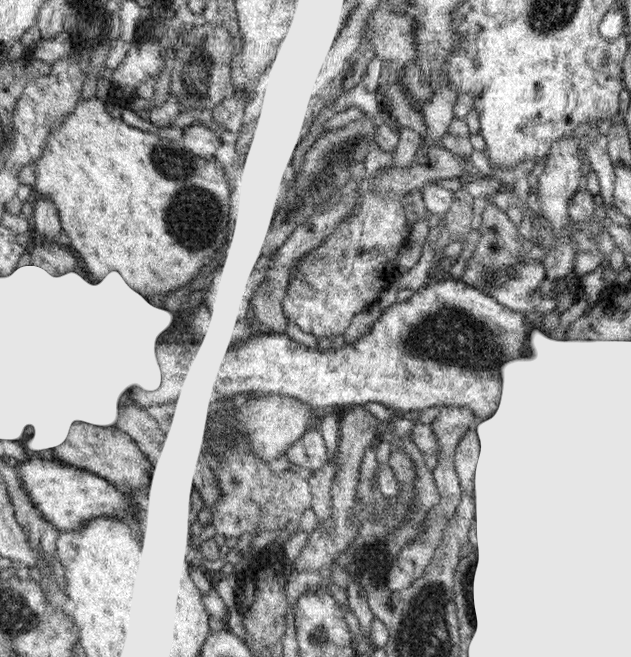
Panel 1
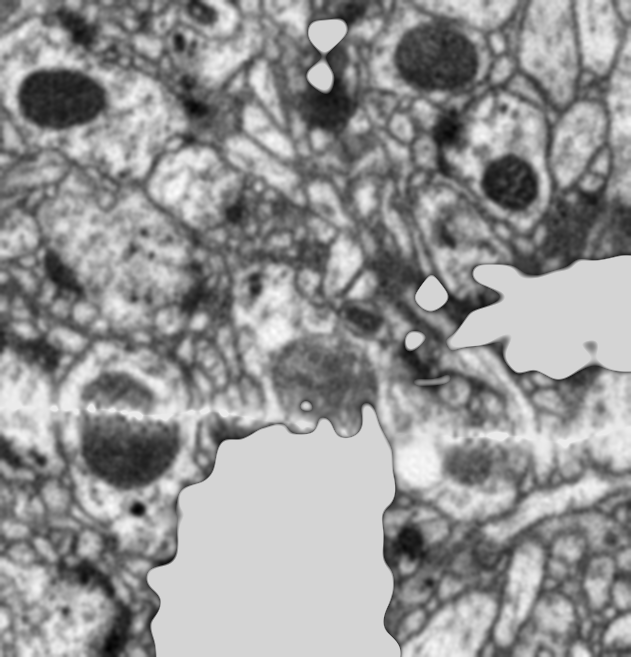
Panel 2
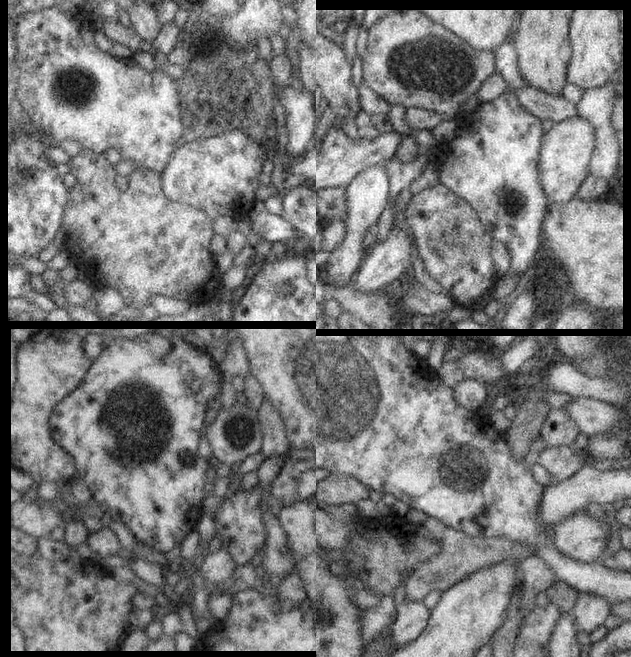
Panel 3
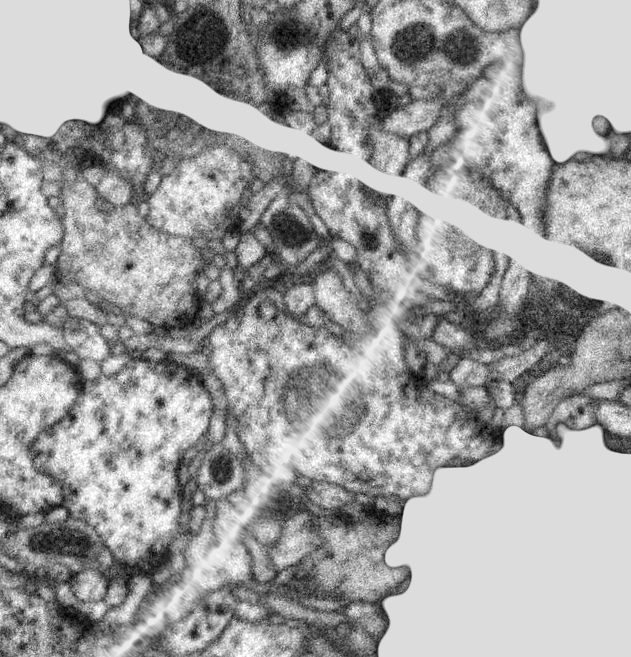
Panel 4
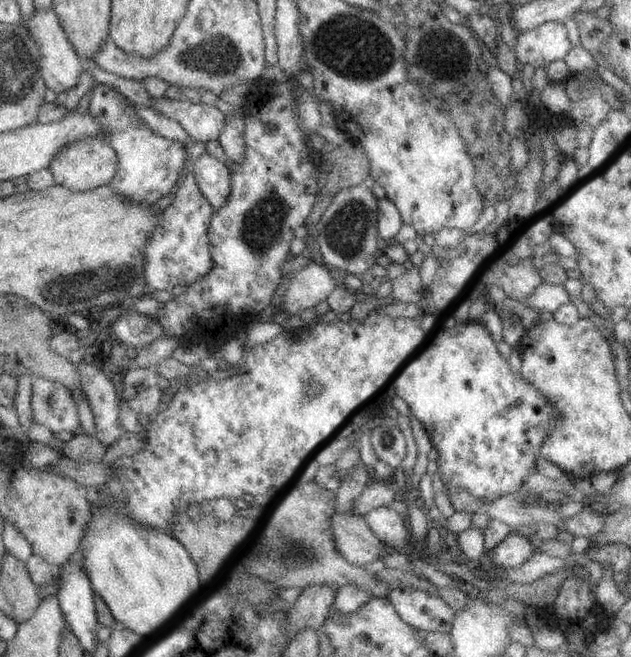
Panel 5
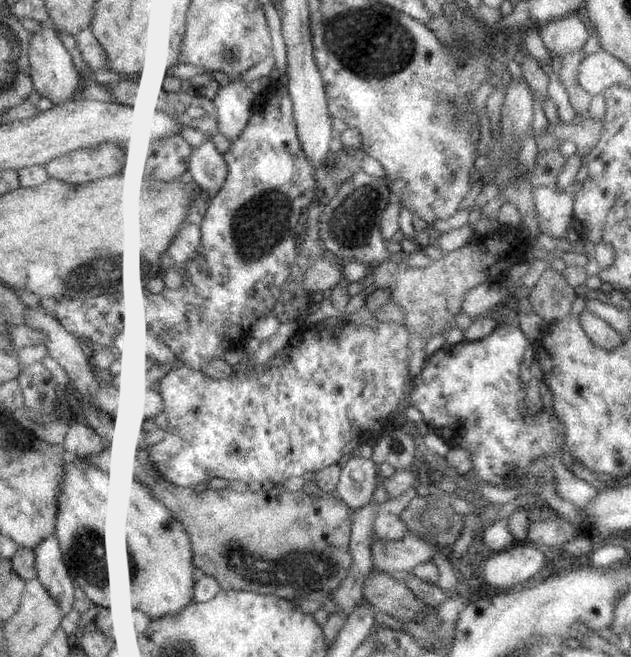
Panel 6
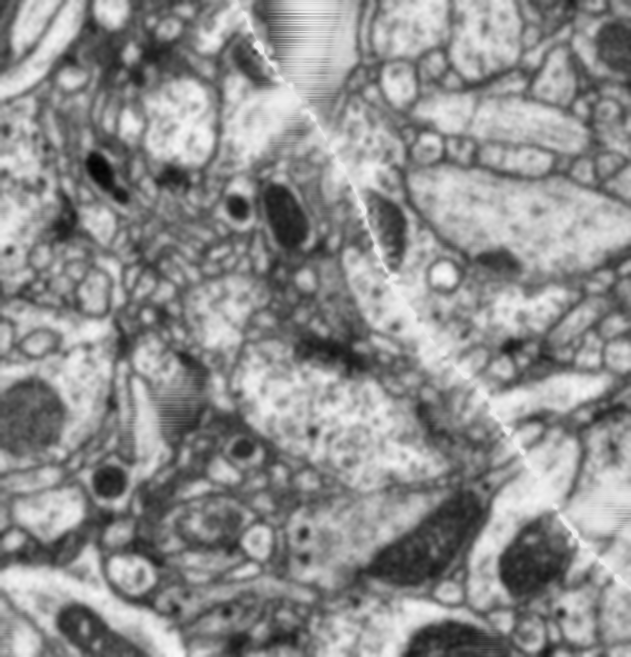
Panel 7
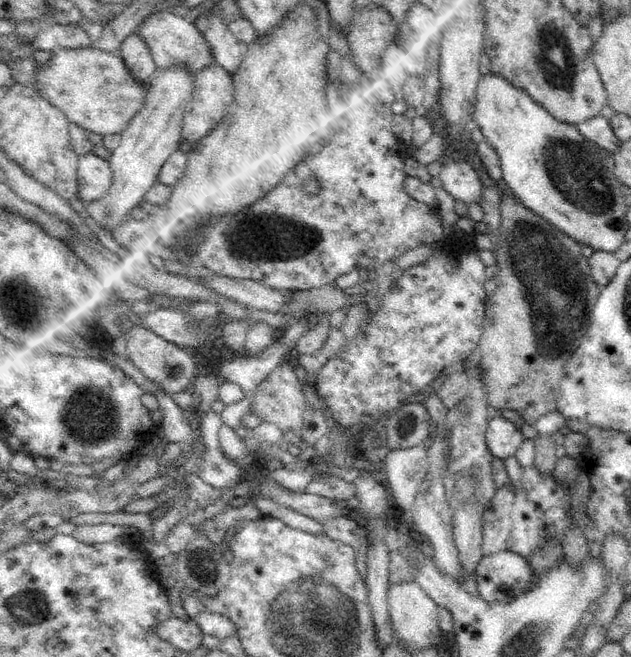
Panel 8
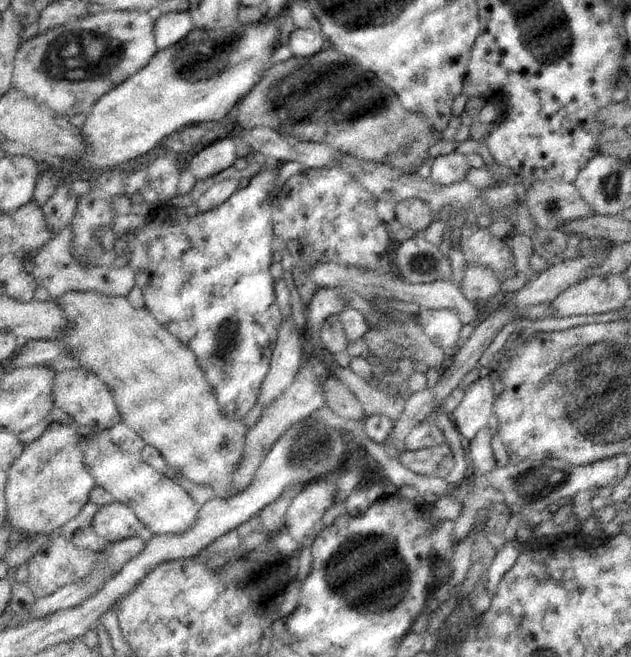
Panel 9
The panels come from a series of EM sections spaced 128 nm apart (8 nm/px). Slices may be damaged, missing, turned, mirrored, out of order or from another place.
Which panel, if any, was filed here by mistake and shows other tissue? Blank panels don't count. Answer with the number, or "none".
1

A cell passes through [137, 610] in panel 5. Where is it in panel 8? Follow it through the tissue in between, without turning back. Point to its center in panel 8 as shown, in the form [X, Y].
[569, 180]

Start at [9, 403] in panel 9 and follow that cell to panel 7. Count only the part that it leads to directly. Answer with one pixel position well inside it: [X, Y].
[555, 84]

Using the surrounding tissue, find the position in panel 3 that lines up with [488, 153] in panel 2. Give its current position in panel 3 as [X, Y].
[486, 163]

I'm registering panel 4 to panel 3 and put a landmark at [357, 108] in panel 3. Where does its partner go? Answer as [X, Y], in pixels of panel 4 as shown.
[366, 91]

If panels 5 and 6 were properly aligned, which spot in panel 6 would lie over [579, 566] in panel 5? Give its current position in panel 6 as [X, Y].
[599, 572]

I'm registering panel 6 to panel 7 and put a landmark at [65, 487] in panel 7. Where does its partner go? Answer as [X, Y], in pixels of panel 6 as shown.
[589, 482]

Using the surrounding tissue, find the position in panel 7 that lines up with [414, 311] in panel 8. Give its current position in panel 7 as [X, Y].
[360, 421]

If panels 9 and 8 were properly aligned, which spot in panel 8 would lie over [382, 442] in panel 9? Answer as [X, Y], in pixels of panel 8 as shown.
[220, 410]

